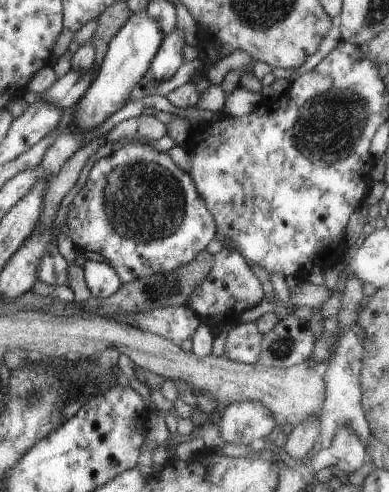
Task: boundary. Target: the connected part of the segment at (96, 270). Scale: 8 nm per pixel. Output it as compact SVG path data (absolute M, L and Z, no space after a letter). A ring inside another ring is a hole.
M84 260L82 270L91 296L98 299L112 295L122 285L115 271L105 262Z

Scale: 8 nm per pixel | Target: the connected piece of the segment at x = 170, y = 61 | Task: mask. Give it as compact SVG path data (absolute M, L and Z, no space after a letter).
M173 28L161 41L155 56L151 59L148 68L148 77L155 82L171 78L184 61L181 55L183 41L183 29Z

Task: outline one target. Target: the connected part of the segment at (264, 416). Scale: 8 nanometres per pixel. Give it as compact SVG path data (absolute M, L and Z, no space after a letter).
M239 401L227 405L217 423L224 444L233 443L249 445L252 440L257 440L268 434L277 426L273 415L259 401Z

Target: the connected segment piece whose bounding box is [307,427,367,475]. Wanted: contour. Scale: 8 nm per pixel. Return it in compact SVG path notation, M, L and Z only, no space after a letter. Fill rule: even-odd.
M338 427L325 454L319 452L319 456L313 456L307 463L315 471L327 466L340 475L347 475L361 468L366 460L367 453L356 434L348 427Z

